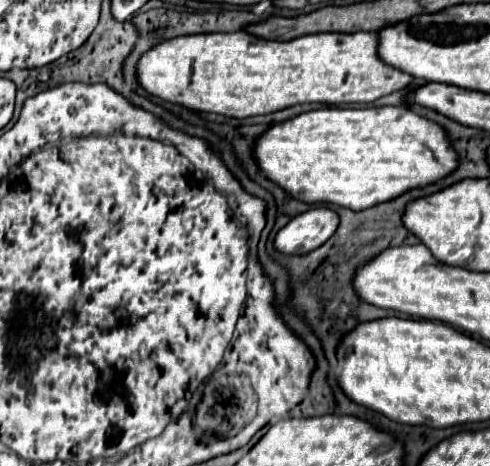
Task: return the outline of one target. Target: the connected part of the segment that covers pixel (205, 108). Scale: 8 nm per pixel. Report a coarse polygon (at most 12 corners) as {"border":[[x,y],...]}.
{"border":[[379,34],[165,40],[141,86],[229,118],[369,104],[413,76]]}

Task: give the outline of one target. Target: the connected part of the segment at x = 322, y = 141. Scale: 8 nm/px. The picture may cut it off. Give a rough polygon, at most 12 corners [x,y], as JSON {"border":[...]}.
{"border":[[407,106],[325,108],[255,146],[303,202],[367,210],[457,170]]}

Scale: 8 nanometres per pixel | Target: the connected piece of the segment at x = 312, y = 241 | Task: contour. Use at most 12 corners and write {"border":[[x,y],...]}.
{"border":[[317,206],[295,216],[275,238],[287,254],[325,244],[339,214]]}

